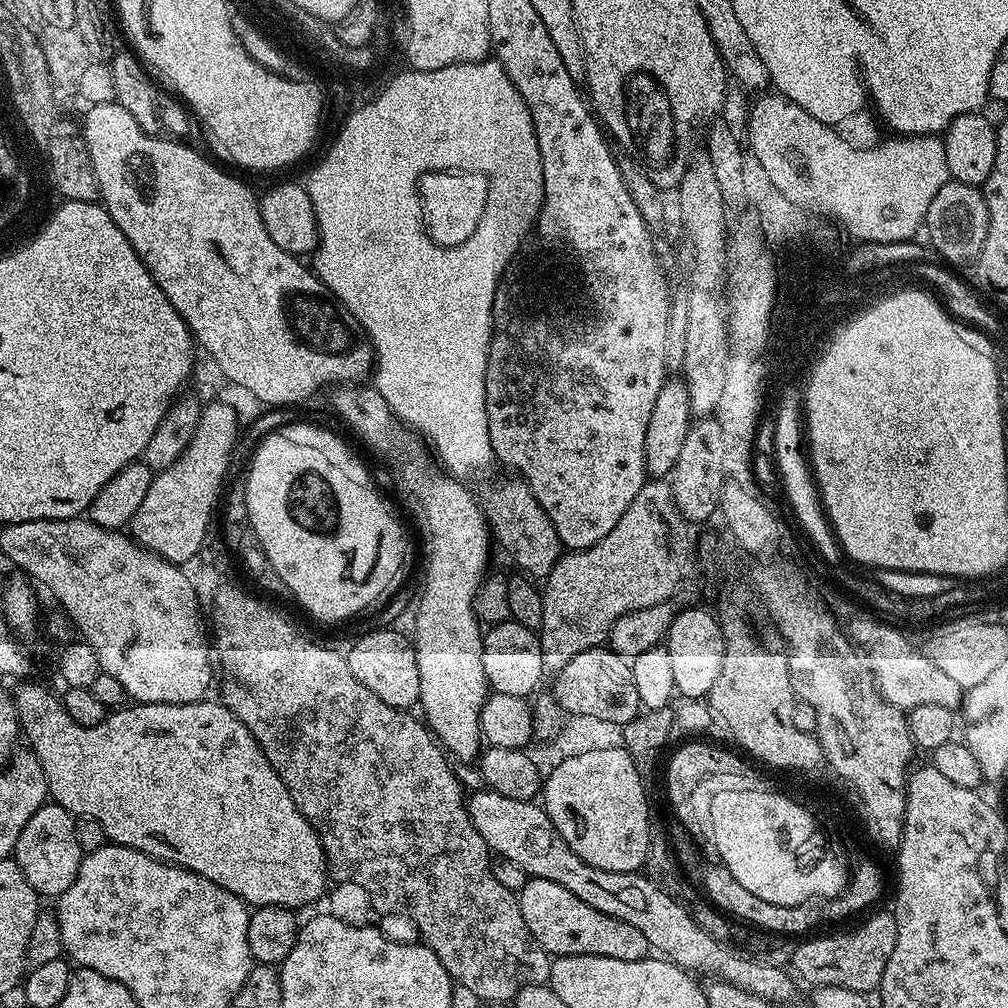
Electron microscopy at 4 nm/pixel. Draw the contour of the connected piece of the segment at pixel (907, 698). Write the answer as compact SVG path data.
M869 623L856 624L855 632L860 641L867 644L868 652L873 656L870 669L876 689L881 699L890 707L911 710L918 706L934 704L953 710L959 709L962 703L962 685L954 682L954 678L949 678L940 669L938 662L929 658L927 651L919 647L909 648L908 644L896 635L896 632L873 627Z

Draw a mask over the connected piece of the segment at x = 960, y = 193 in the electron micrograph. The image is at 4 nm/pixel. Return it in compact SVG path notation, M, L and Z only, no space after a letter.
M949 179L934 202L930 202L930 210L924 219L927 239L935 255L941 260L949 260L952 264L968 264L979 261L980 252L984 249L988 233L988 207L984 201L983 191L975 184L963 184Z

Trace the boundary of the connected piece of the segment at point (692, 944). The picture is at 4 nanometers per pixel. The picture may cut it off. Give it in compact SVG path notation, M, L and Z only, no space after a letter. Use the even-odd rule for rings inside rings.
M476 790L473 796L467 797L466 807L470 822L474 822L474 830L478 830L486 846L502 858L508 858L508 840L520 840L520 832L524 832L528 824L532 824L532 828L536 828L536 824L548 824L548 832L552 832L548 840L552 840L552 844L544 848L544 844L528 844L528 840L524 840L524 848L532 848L532 852L524 852L524 856L532 856L532 860L524 864L524 856L511 856L510 862L518 862L518 866L522 866L522 870L526 870L529 877L546 878L550 882L558 882L558 886L566 886L566 890L570 890L574 898L582 898L586 906L594 906L594 910L602 914L610 914L622 922L630 922L630 926L636 927L645 936L649 949L656 951L657 948L661 957L671 960L685 972L701 972L704 976L712 976L708 978L715 978L732 985L733 988L746 990L758 998L769 1000L773 1006L786 1003L795 994L793 977L788 977L784 968L751 964L746 962L746 958L730 954L719 942L710 938L710 934L702 930L702 926L693 918L691 912L679 900L664 891L655 879L640 872L598 870L598 866L582 862L582 858L578 858L578 854L574 854L570 846L566 846L562 834L558 834L554 822L550 822L548 816L545 820L536 820L536 816L544 812L539 803L508 798L508 804L484 804L484 790ZM508 816L520 816L520 820L508 820Z

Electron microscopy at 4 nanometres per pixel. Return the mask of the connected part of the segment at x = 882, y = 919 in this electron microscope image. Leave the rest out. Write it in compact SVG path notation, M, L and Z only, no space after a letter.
M891 911L880 912L865 924L858 925L853 932L807 940L800 942L805 944L797 943L792 953L791 967L796 968L797 977L800 975L808 986L842 986L868 994L871 988L872 991L879 989L886 962L890 962L896 941L896 917Z

